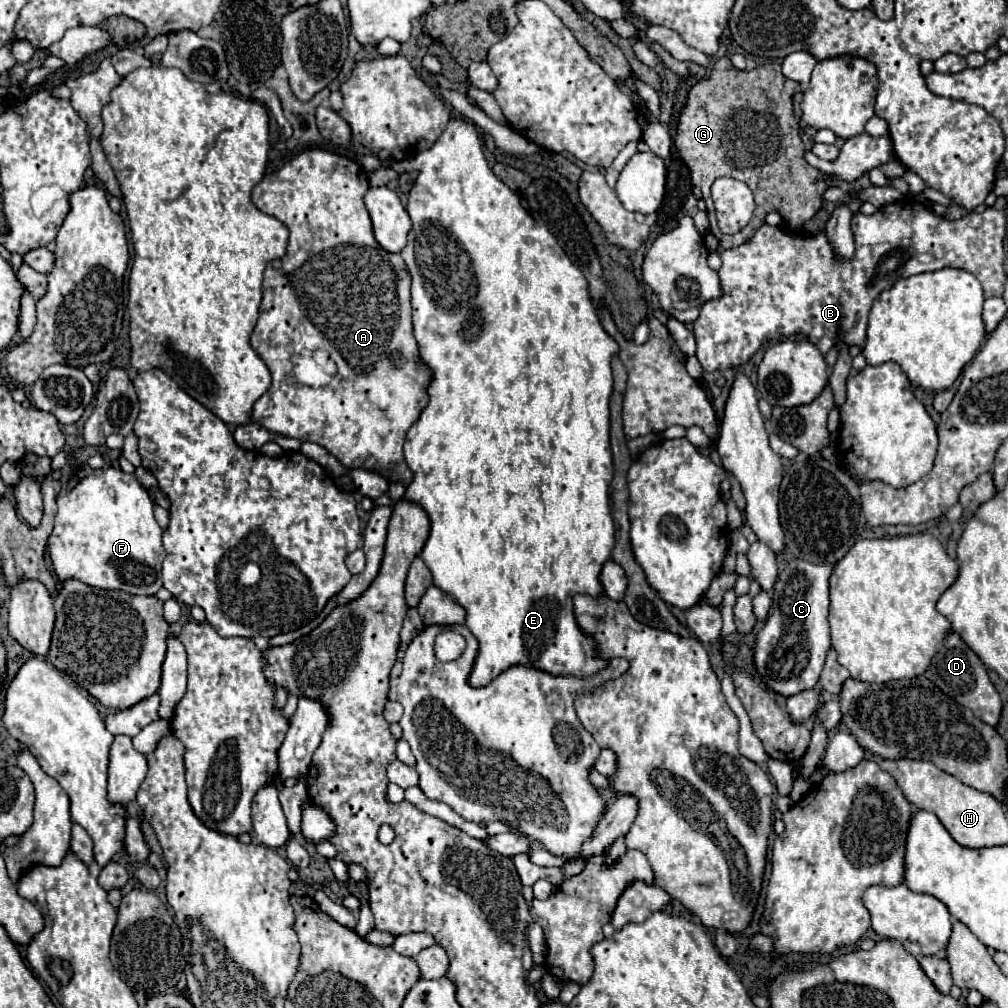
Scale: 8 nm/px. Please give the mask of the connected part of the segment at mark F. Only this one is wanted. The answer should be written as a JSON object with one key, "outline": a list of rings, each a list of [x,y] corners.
{"outline":[[[119,467],[83,469],[63,483],[57,493],[57,515],[53,533],[49,535],[49,557],[61,581],[79,579],[101,589],[121,589],[131,595],[155,595],[163,587],[161,561],[165,559],[165,549],[161,535],[163,531],[153,517],[153,503],[147,491],[137,483],[135,475],[123,473]]]}

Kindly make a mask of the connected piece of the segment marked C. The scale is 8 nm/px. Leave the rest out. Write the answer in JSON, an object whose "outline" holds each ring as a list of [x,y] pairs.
{"outline":[[[791,559],[779,573],[773,609],[753,643],[753,665],[759,679],[783,697],[813,689],[825,665],[829,643],[829,577],[833,565],[815,565]]]}

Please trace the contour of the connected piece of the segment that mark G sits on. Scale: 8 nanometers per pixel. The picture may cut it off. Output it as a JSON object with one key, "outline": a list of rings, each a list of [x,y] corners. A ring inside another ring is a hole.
{"outline":[[[721,57],[715,61],[711,75],[707,79],[701,79],[699,83],[695,83],[689,89],[683,115],[679,117],[675,145],[677,145],[681,159],[687,163],[687,167],[691,171],[693,185],[701,189],[703,201],[707,203],[707,217],[711,223],[711,233],[719,239],[721,251],[737,247],[743,241],[747,241],[749,233],[755,231],[753,229],[757,225],[755,221],[759,221],[759,225],[763,225],[765,215],[769,211],[779,211],[783,215],[783,219],[787,223],[791,223],[791,229],[797,231],[797,229],[801,229],[801,225],[805,221],[809,221],[821,209],[823,191],[829,185],[827,183],[829,177],[823,175],[821,171],[809,167],[805,161],[805,149],[803,149],[803,141],[799,137],[799,123],[793,117],[793,95],[795,95],[797,87],[799,85],[795,81],[789,81],[783,77],[779,63],[767,63],[767,65],[755,67],[753,71],[741,71],[741,69],[733,67],[729,57]],[[717,177],[739,179],[739,181],[747,183],[755,193],[755,203],[757,203],[755,219],[743,229],[743,233],[723,235],[721,229],[717,227],[715,209],[713,209],[713,201],[709,195],[709,187],[711,187],[713,179],[717,179]]]}

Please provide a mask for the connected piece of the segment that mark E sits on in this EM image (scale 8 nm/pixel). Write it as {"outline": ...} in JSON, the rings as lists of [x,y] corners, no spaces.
{"outline":[[[451,119],[445,133],[437,139],[437,143],[427,149],[427,151],[421,151],[417,157],[410,159],[404,159],[402,161],[395,162],[393,166],[394,170],[417,170],[419,171],[419,177],[409,193],[409,203],[407,203],[407,213],[413,221],[413,229],[409,233],[409,243],[407,247],[401,251],[405,263],[407,263],[407,269],[413,277],[413,285],[411,285],[411,303],[413,303],[413,327],[415,327],[415,339],[417,339],[417,345],[419,345],[419,355],[421,359],[429,365],[429,369],[433,371],[433,381],[429,385],[429,403],[427,407],[423,409],[423,413],[419,415],[419,419],[411,425],[411,429],[407,431],[407,439],[405,439],[405,447],[419,447],[419,469],[415,471],[417,475],[413,475],[413,481],[411,485],[407,487],[403,499],[405,501],[411,501],[411,503],[417,503],[419,507],[425,509],[429,521],[431,521],[431,535],[421,551],[421,559],[427,563],[427,567],[431,569],[433,573],[433,583],[445,591],[447,595],[451,595],[463,609],[465,609],[465,627],[477,637],[479,641],[479,651],[477,651],[477,657],[475,657],[475,663],[473,663],[473,669],[469,673],[469,685],[471,687],[485,687],[489,685],[499,673],[507,671],[509,667],[513,665],[523,665],[523,667],[533,667],[537,671],[545,671],[549,675],[573,675],[573,677],[591,677],[599,671],[603,671],[609,661],[603,659],[599,655],[599,647],[597,647],[597,641],[593,639],[593,635],[585,633],[577,621],[575,621],[575,611],[573,611],[573,595],[577,593],[583,593],[583,595],[591,595],[591,597],[599,597],[603,593],[603,585],[601,585],[601,567],[603,563],[611,557],[611,549],[615,545],[615,525],[613,525],[613,517],[611,517],[611,505],[609,505],[609,483],[613,479],[613,457],[611,452],[611,445],[609,445],[609,397],[611,397],[613,391],[613,374],[611,368],[611,357],[619,351],[615,339],[601,327],[601,321],[599,321],[599,315],[591,303],[591,295],[589,295],[589,285],[587,285],[587,279],[583,277],[583,273],[569,261],[569,257],[565,255],[565,251],[559,247],[559,243],[555,241],[555,237],[549,233],[549,229],[545,227],[545,222],[541,215],[535,211],[535,217],[533,211],[528,208],[521,197],[517,193],[513,193],[501,179],[497,179],[491,171],[491,167],[487,165],[485,161],[485,155],[483,155],[483,149],[481,149],[481,141],[479,141],[479,133],[475,129],[475,125],[471,121],[465,121],[465,119]]]}

